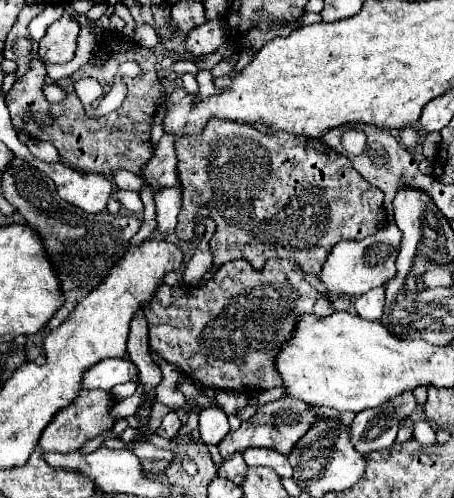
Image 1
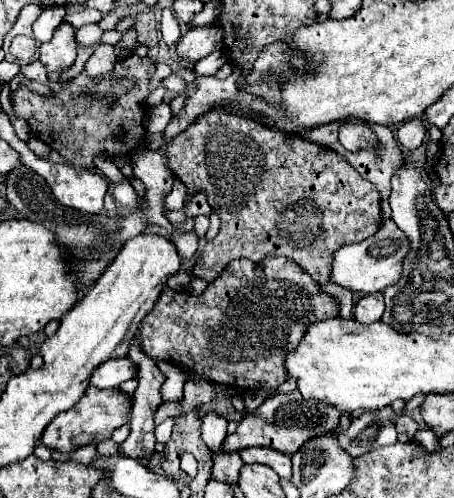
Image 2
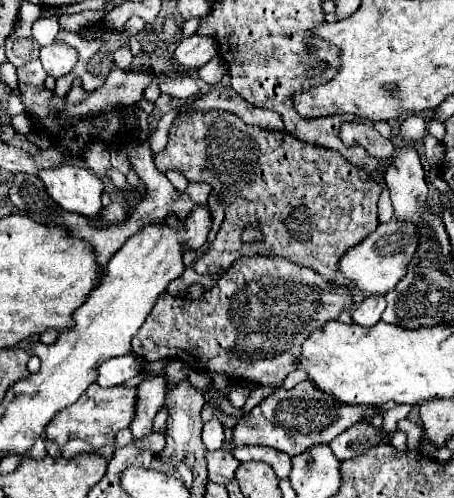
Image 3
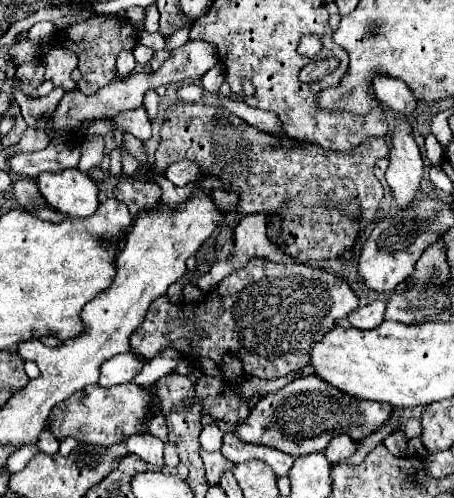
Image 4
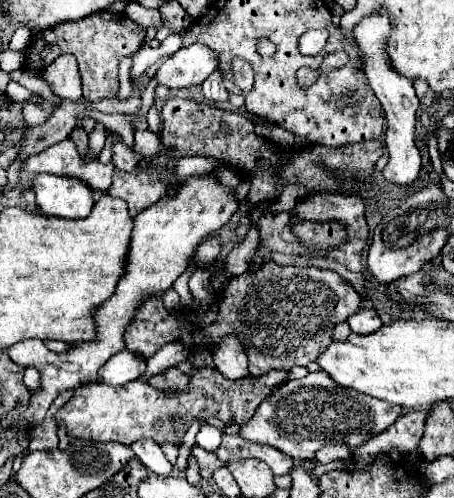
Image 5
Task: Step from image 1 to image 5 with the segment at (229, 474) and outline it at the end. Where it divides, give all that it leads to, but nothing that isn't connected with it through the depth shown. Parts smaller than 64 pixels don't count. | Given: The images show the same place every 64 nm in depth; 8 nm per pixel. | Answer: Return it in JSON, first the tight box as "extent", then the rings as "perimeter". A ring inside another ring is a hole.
{"extent":[192,446,226,480],"perimeter":[[[194,446],[194,448],[192,448],[192,454],[196,456],[196,460],[198,460],[198,464],[200,464],[200,474],[202,474],[204,480],[212,480],[214,472],[216,472],[218,468],[226,466],[226,462],[220,460],[214,452],[206,452],[206,450],[202,450],[200,446]]]}

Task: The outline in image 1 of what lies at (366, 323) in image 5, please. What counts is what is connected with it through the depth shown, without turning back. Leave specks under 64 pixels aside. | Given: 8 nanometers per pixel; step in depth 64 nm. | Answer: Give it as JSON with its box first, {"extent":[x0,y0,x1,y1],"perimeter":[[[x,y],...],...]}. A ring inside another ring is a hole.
{"extent":[354,286,384,320],"perimeter":[[[384,286],[372,288],[354,302],[358,316],[364,320],[378,320],[382,316],[382,306],[384,306]]]}

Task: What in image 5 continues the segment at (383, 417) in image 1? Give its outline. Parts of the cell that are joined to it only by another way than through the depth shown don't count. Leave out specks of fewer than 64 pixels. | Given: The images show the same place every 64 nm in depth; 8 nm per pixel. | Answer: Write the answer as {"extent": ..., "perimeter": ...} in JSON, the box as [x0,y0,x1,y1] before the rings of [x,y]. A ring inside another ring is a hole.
{"extent":[316,444,350,464],"perimeter":[[[326,444],[324,448],[320,448],[320,452],[316,452],[316,460],[320,460],[320,464],[328,464],[334,460],[344,460],[350,456],[350,446],[348,444]]]}

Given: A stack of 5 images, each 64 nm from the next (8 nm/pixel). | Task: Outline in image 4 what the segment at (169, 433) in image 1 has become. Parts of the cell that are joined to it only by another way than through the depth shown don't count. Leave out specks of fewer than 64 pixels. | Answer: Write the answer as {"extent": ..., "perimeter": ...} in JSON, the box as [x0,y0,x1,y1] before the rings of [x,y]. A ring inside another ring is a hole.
{"extent":[124,432,164,468],"perimeter":[[[144,432],[144,434],[136,434],[136,436],[128,436],[124,440],[124,444],[126,444],[126,448],[130,452],[134,452],[136,456],[140,456],[148,464],[152,464],[156,468],[162,468],[164,466],[164,458],[162,458],[164,442],[160,438]]]}

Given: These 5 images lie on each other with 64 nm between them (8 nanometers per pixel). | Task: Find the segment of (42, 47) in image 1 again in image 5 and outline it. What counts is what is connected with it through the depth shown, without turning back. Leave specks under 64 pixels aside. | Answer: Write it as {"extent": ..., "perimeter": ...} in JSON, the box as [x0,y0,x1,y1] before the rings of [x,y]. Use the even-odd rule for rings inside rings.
{"extent":[42,54,82,100],"perimeter":[[[62,54],[58,56],[44,72],[42,78],[48,82],[50,90],[68,100],[78,100],[82,98],[82,82],[78,74],[78,62],[72,54]]]}

